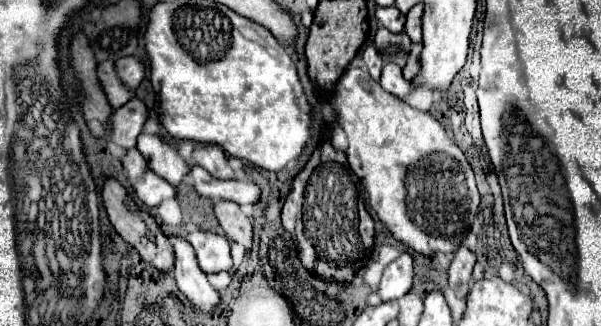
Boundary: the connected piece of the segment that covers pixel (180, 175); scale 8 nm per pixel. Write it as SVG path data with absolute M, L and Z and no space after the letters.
M142 134L138 138L138 150L148 160L148 166L172 186L180 186L190 174L190 164L178 154L174 146L162 142L158 136Z

